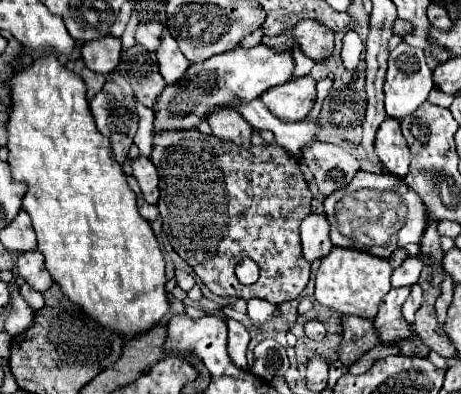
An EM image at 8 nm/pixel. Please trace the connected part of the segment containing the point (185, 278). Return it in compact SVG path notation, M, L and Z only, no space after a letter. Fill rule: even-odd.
M175 270L175 278L177 278L177 284L179 284L185 292L195 286L195 278L193 278L189 272L185 272L185 270Z

